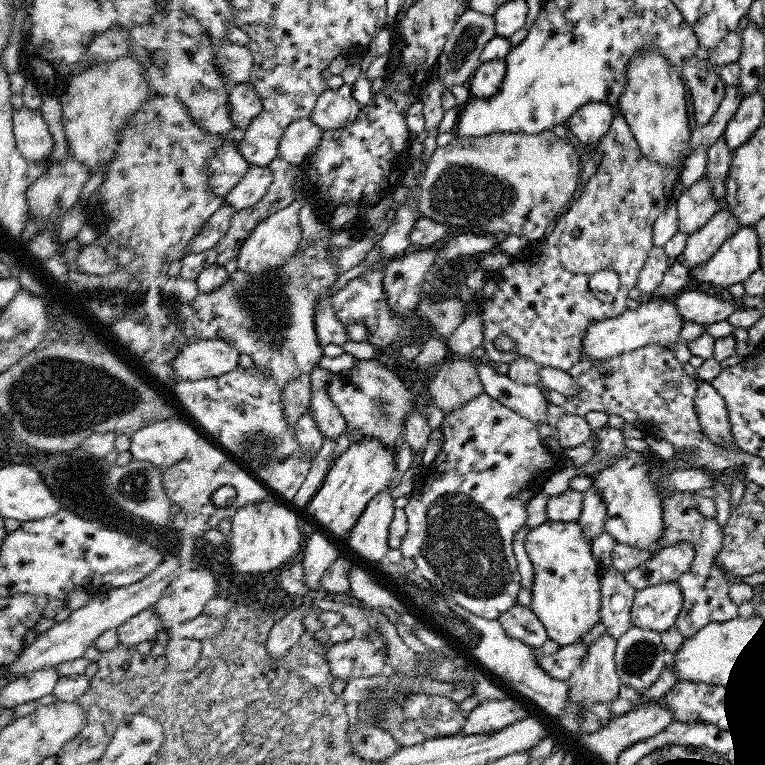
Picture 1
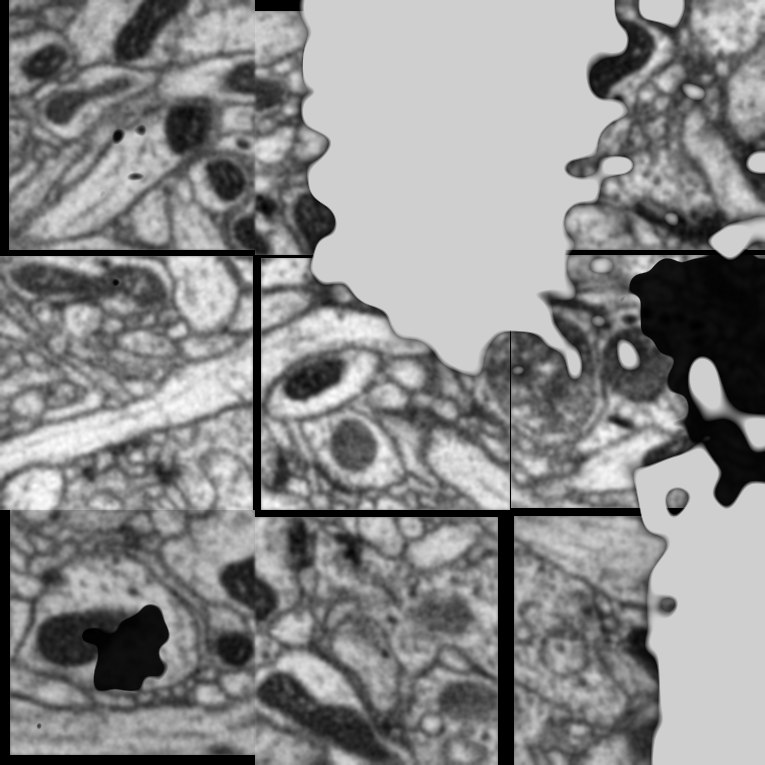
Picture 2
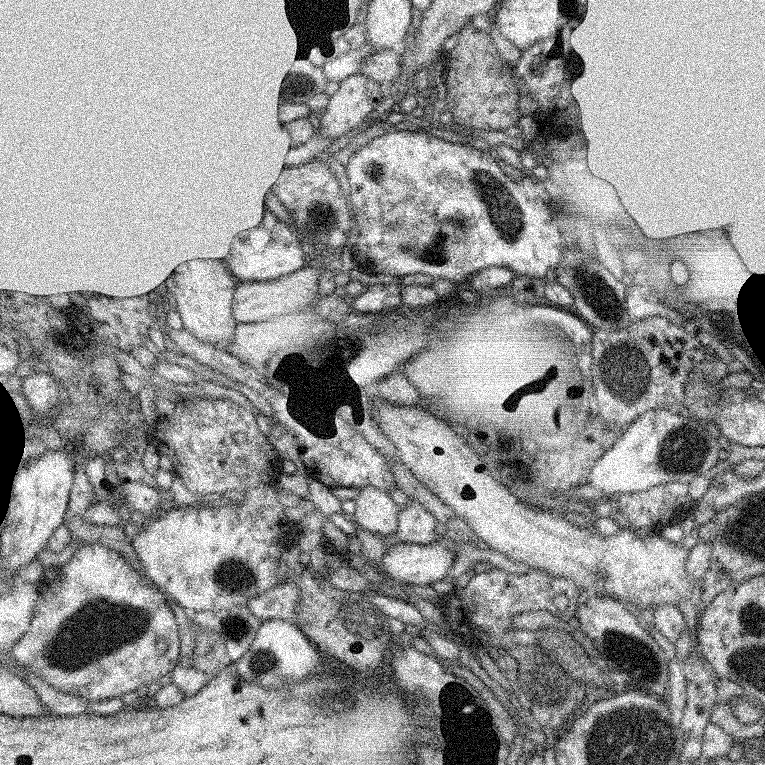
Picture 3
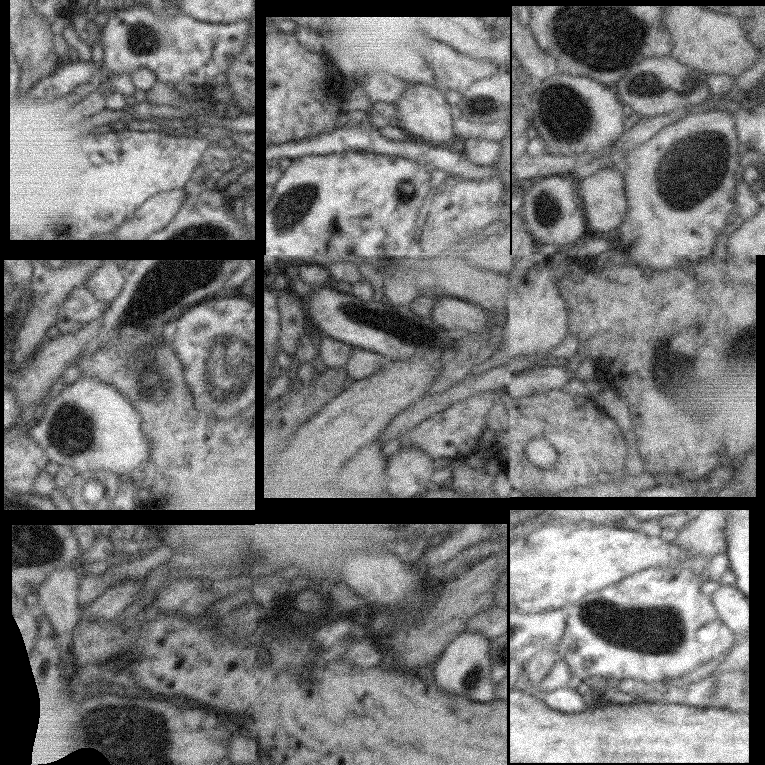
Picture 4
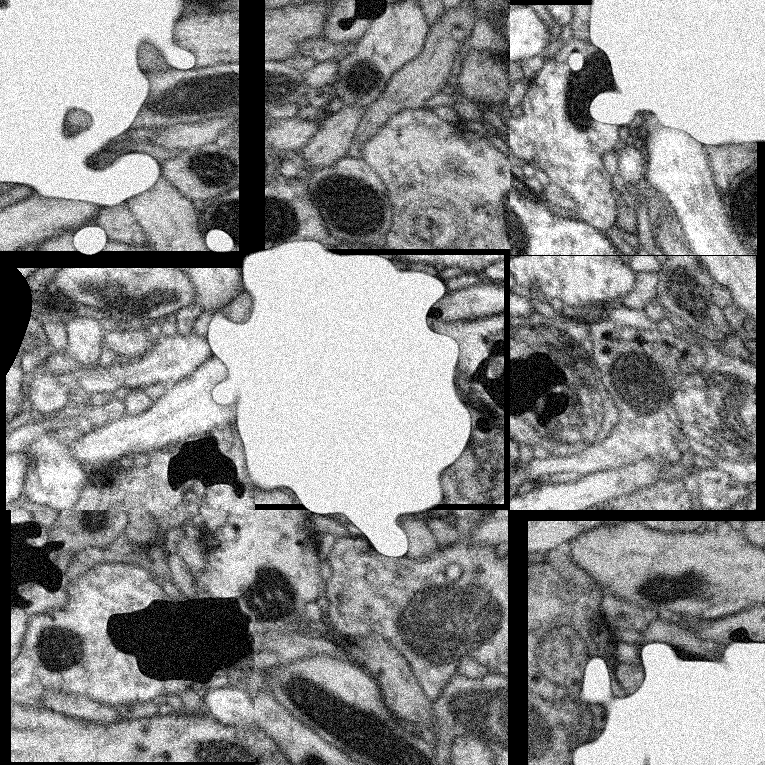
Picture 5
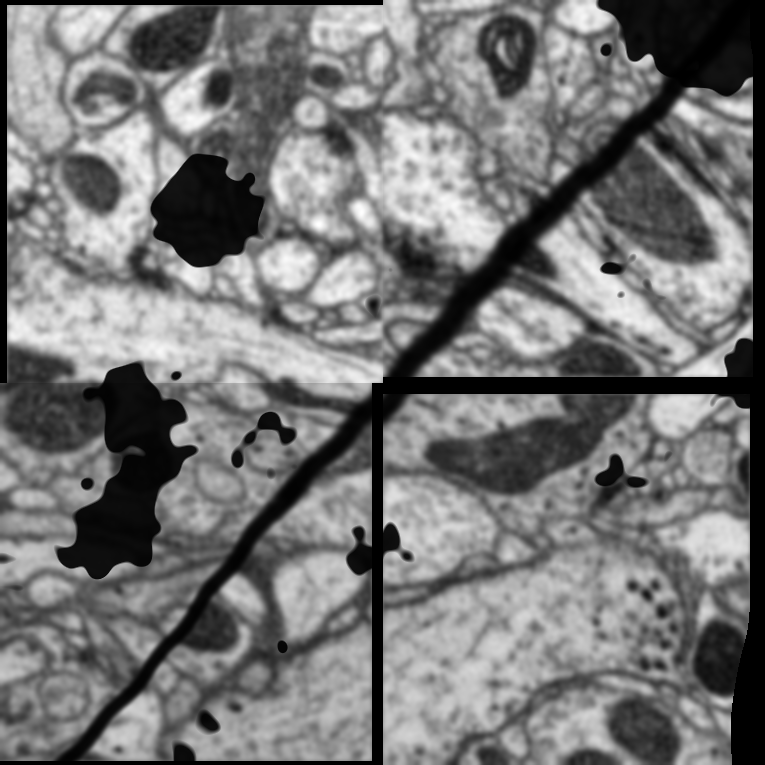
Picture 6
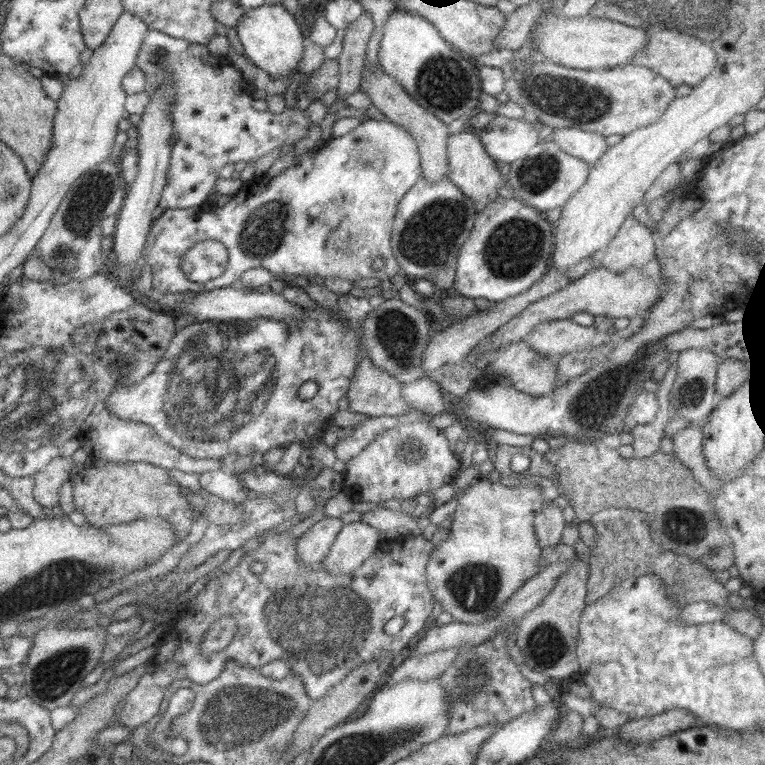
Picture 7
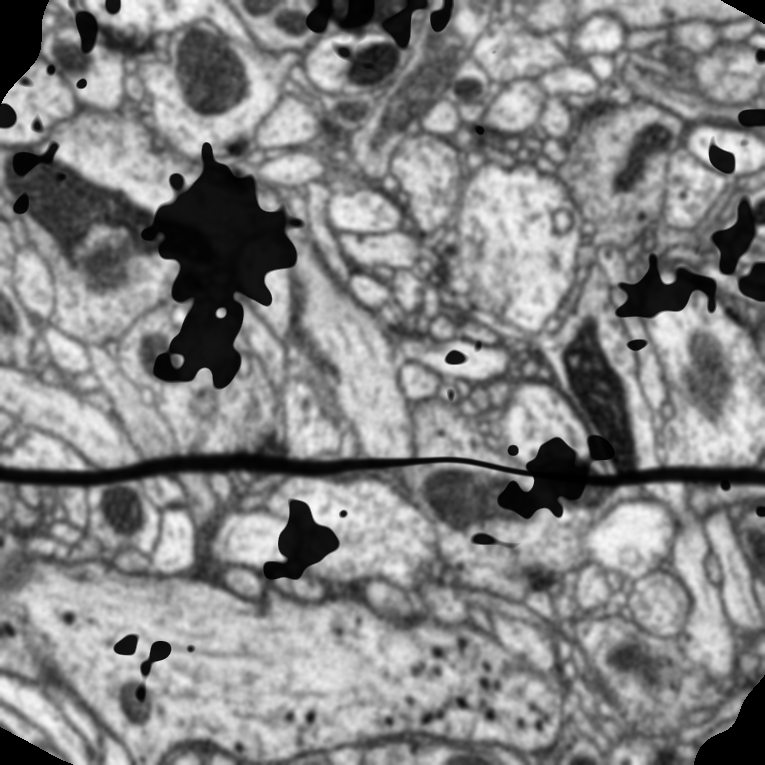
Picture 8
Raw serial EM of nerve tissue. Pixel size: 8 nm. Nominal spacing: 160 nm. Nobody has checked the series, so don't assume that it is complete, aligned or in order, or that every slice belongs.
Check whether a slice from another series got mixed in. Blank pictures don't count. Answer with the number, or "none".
1

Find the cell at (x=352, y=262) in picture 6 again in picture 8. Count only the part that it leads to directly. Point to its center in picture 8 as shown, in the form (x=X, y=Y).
(x=391, y=251)

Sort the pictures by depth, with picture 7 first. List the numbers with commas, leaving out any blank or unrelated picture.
7, 5, 2, 3, 4, 8, 6

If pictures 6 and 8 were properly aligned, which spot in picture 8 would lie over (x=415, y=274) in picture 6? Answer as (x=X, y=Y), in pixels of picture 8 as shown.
(x=477, y=293)

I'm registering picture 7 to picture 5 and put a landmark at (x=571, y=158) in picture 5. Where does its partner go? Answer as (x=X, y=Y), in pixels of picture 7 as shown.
(x=193, y=145)

